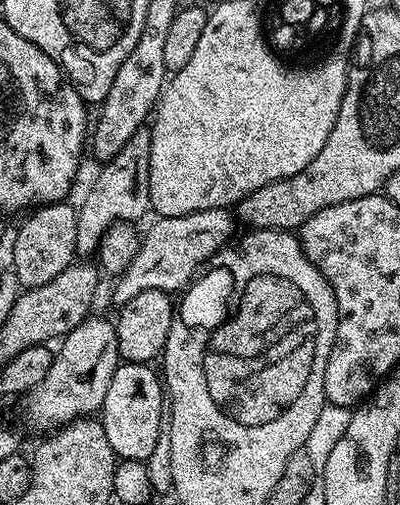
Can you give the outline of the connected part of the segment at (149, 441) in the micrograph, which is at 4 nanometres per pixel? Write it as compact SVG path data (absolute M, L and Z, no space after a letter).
M119 363L112 374L112 382L108 382L108 394L104 394L104 402L100 409L100 419L104 426L104 434L108 434L108 446L112 446L118 460L147 461L155 449L159 437L161 404L164 399L164 384L152 370L149 363Z

